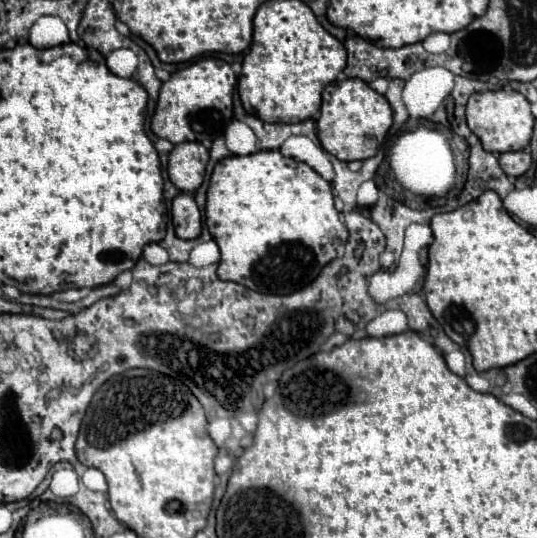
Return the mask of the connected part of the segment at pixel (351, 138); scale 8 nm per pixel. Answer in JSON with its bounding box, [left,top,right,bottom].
[318,78,392,160]

